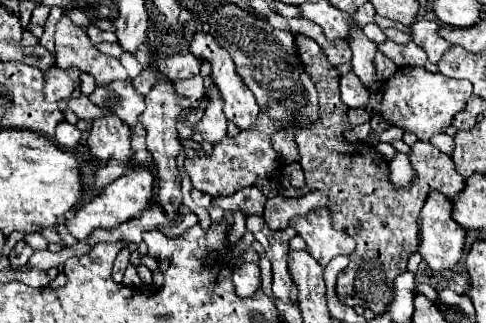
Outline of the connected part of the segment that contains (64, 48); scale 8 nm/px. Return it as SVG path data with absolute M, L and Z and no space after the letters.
M62 16L54 32L56 44L56 64L64 70L78 68L80 72L90 72L96 82L104 84L110 80L128 80L126 68L112 56L100 54L88 34L74 26L68 16Z

